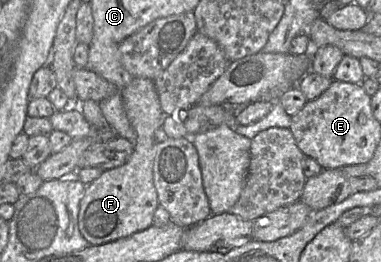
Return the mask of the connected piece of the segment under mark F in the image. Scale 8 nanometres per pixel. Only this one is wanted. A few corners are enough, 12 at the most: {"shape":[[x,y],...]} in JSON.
{"shape":[[154,82],[121,90],[136,133],[128,161],[87,185],[78,226],[92,245],[153,225],[164,112]]}

